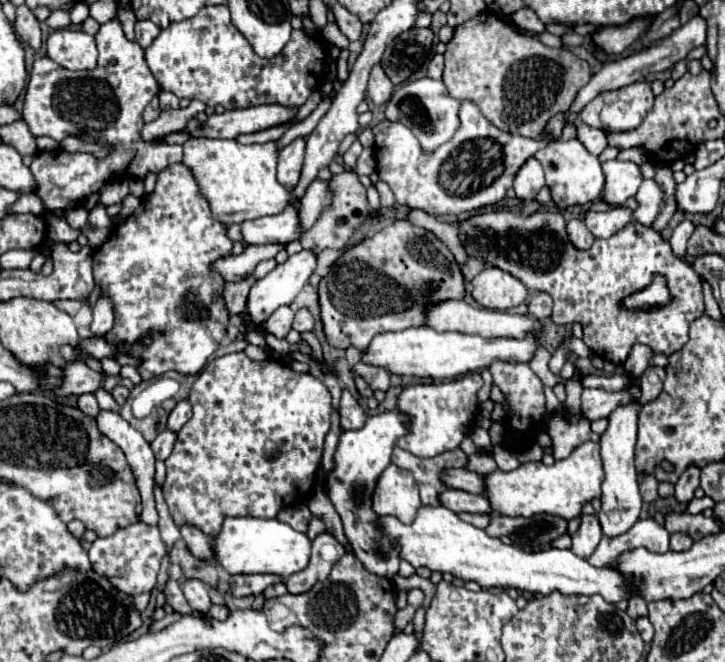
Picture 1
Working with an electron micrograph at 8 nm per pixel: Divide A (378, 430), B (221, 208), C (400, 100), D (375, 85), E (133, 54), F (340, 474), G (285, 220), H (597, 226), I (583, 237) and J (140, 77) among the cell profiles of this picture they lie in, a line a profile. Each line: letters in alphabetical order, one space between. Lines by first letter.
A F
B
C
D
E J
G
H
I

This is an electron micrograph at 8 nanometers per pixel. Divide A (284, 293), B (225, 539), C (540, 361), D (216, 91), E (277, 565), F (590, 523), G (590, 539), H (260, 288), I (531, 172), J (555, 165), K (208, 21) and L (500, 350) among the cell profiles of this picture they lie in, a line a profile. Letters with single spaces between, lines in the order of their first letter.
A H
B E
C
D K
F G
I
J
L

